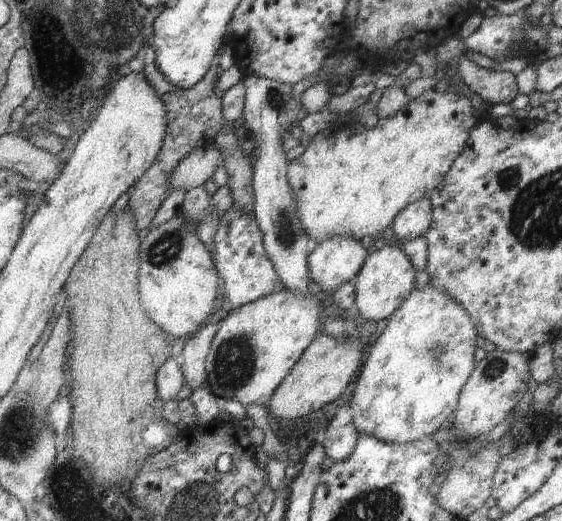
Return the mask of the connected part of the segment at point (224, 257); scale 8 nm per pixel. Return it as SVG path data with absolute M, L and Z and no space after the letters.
M234 202L232 208L222 214L213 240L212 251L216 270L221 278L221 291L230 300L232 307L252 303L281 290L276 280L276 270L272 262L266 258L262 232L258 228L253 210L238 210Z

